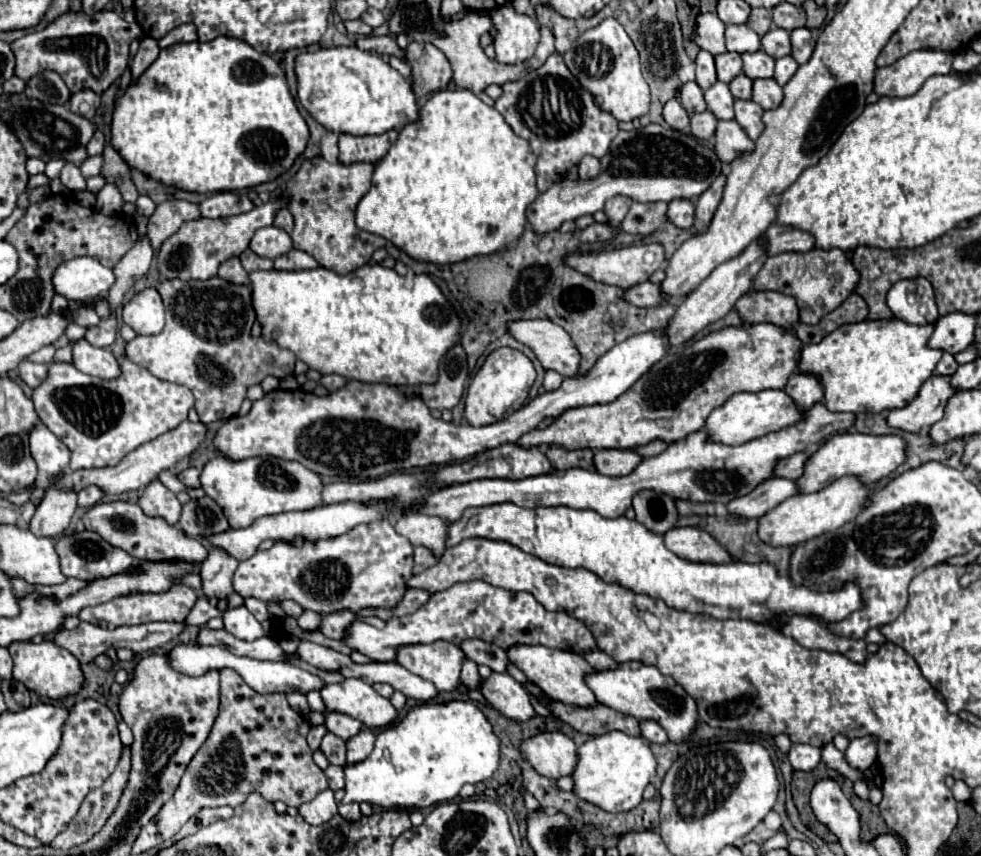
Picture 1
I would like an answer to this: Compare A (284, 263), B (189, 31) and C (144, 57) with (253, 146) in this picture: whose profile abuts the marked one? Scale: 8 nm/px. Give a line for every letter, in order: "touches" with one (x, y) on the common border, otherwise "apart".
A: apart
B: touches (178, 43)
C: touches (146, 68)

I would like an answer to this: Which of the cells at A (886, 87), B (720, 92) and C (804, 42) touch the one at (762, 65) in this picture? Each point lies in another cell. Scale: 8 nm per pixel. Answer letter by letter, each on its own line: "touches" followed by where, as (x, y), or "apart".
A: apart
B: apart
C: apart

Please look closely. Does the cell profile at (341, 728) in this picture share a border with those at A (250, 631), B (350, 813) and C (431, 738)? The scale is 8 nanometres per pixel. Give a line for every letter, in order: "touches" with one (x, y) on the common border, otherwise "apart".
A: apart
B: apart
C: apart

